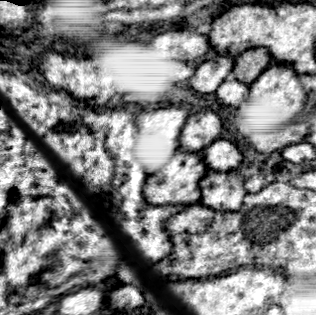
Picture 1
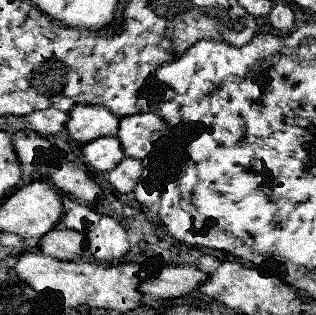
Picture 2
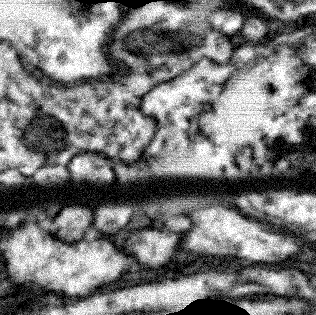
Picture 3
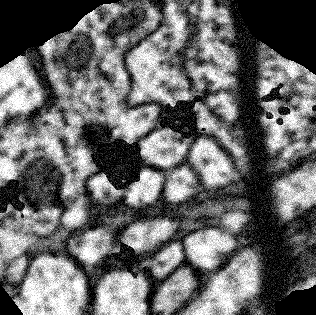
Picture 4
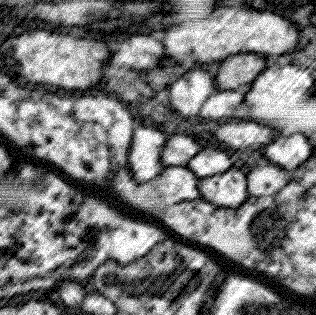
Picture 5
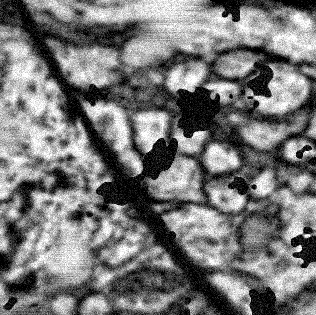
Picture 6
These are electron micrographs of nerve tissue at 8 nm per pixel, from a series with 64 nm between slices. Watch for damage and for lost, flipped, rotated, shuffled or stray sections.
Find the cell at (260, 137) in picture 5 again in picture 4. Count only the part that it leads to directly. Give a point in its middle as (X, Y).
(141, 235)

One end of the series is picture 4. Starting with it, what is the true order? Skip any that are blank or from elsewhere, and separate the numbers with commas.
4, 2, 5, 3, 6, 1

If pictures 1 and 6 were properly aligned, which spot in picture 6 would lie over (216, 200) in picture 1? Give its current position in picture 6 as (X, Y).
(223, 202)

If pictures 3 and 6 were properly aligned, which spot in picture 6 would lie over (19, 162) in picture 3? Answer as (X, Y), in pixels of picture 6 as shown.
(290, 202)

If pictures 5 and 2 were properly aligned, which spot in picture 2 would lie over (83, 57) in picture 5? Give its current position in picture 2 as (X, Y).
(217, 281)

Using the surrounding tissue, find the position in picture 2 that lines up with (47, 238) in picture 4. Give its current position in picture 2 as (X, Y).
(16, 117)

